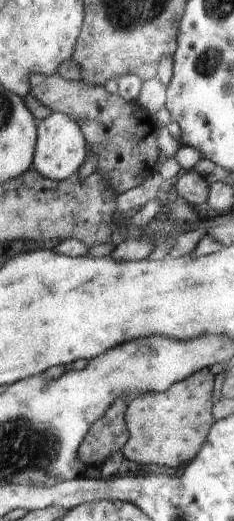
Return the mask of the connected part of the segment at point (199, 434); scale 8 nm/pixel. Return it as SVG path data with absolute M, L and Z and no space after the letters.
M208 368L185 377L164 393L146 393L131 399L128 404L128 429L132 429L126 459L146 465L178 467L184 461L192 461L206 441L208 429L214 427L212 419L212 389L214 377Z

